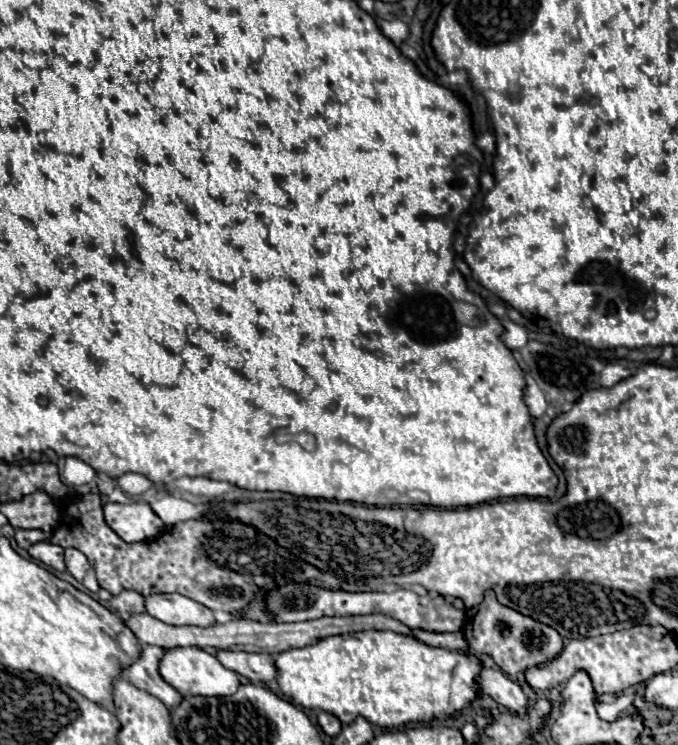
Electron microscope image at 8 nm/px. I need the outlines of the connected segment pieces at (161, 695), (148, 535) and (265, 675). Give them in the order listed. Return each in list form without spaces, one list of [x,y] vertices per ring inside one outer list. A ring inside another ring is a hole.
[[[144,645],[140,657],[130,667],[122,667],[120,675],[128,679],[132,685],[136,685],[138,689],[158,697],[166,707],[172,709],[176,707],[176,703],[180,703],[182,695],[174,687],[170,687],[158,673],[158,661],[162,653],[164,653],[162,647]]]
[[[106,503],[104,519],[108,527],[126,543],[148,541],[164,531],[164,523],[148,503]]]
[[[218,651],[216,657],[224,667],[230,671],[250,679],[252,683],[268,683],[274,685],[278,679],[278,669],[276,669],[276,657],[268,653],[252,655],[244,651]]]

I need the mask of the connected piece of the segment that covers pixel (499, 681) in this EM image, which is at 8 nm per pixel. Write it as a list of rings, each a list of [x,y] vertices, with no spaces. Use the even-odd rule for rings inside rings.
[[[484,667],[480,673],[480,689],[512,713],[524,713],[530,705],[524,689],[516,681],[508,679],[500,669]]]

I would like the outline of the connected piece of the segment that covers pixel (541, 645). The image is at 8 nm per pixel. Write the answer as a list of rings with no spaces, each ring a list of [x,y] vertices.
[[[486,591],[484,601],[466,611],[462,631],[472,653],[490,655],[496,665],[510,677],[532,665],[542,665],[562,651],[562,637],[552,627],[536,623],[532,617],[524,617],[518,611],[500,605],[494,591]]]

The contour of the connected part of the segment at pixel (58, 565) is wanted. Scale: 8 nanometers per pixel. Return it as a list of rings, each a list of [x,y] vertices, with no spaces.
[[[40,541],[40,543],[34,543],[28,553],[36,559],[36,561],[42,561],[44,565],[56,569],[56,571],[64,571],[64,549],[60,545],[54,545],[50,541]]]

